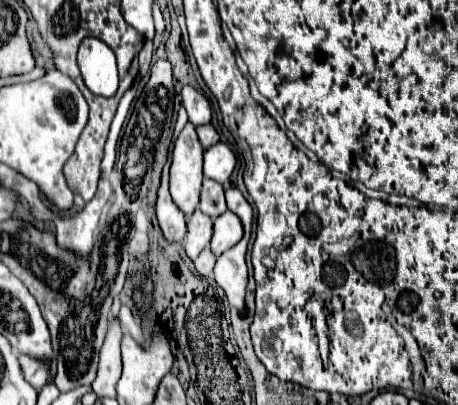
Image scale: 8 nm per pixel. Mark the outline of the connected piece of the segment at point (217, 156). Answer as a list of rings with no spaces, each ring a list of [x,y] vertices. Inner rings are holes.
[[[219,142],[219,144],[205,150],[203,174],[211,180],[225,184],[229,180],[231,172],[235,170],[235,164],[237,164],[237,158],[235,158],[231,146],[225,142]]]

